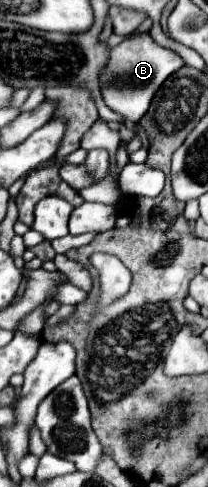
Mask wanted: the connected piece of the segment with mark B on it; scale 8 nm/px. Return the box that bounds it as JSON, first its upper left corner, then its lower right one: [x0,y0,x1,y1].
[100,33,184,121]

